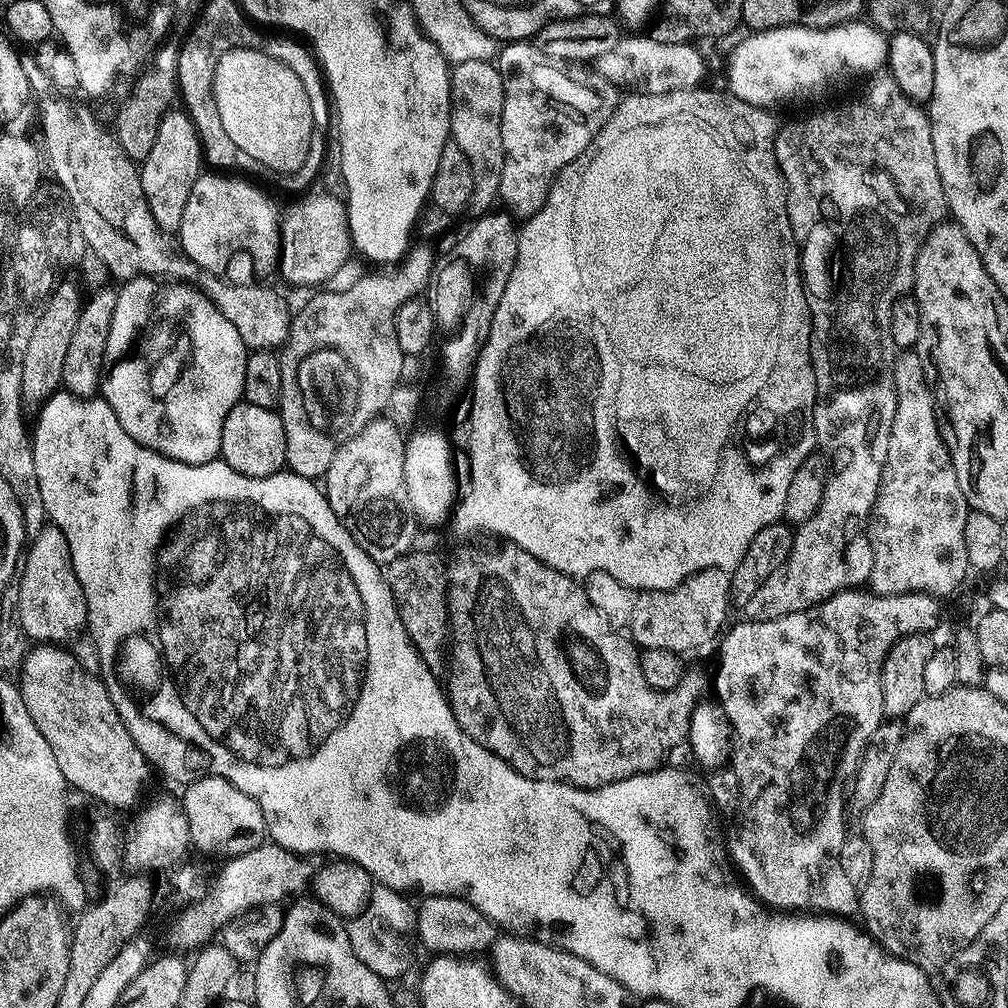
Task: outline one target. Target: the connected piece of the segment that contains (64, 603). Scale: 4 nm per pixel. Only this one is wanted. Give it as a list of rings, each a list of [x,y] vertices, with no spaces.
[[[45,526],[40,533],[31,537],[18,572],[18,584],[19,580],[14,614],[22,622],[22,630],[28,635],[29,641],[68,642],[87,625],[86,598],[78,582],[78,574],[74,574],[70,546],[62,530]]]

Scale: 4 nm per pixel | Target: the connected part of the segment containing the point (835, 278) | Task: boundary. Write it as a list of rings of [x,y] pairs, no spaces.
[[[884,78],[868,88],[868,93],[861,100],[848,104],[845,108],[832,108],[829,112],[820,112],[817,116],[808,116],[805,120],[796,120],[779,129],[776,133],[776,161],[784,179],[784,193],[786,194],[786,210],[793,229],[808,228],[808,233],[802,236],[800,249],[800,279],[804,281],[804,293],[808,303],[808,313],[812,319],[812,333],[810,334],[810,358],[816,379],[816,405],[812,421],[816,431],[816,443],[819,451],[828,462],[830,469],[826,490],[822,494],[822,506],[814,510],[814,518],[802,522],[793,531],[790,554],[786,562],[777,572],[770,574],[750,602],[742,605],[742,612],[750,620],[773,620],[782,618],[786,614],[794,614],[798,610],[813,608],[823,600],[829,600],[834,594],[859,589],[868,584],[868,575],[872,569],[872,547],[868,541],[868,521],[872,514],[872,507],[878,494],[882,466],[886,462],[886,446],[890,442],[890,426],[896,409],[896,391],[892,385],[892,366],[890,357],[894,352],[894,345],[890,338],[890,310],[892,303],[899,296],[911,293],[914,282],[914,262],[920,249],[922,237],[932,228],[945,219],[948,212],[948,203],[942,190],[942,178],[938,178],[938,162],[934,162],[934,142],[932,141],[932,122],[928,113],[921,105],[915,104],[906,94],[898,90],[891,78]]]

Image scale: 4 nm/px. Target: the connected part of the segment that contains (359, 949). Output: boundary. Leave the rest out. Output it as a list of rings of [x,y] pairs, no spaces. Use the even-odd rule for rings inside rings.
[[[375,885],[371,892],[369,901],[364,911],[355,917],[351,917],[345,928],[347,937],[350,938],[350,948],[357,955],[358,960],[370,967],[380,977],[385,980],[398,977],[408,966],[410,948],[415,937],[415,905],[410,904],[411,900],[407,895],[394,891],[393,888],[384,885]]]

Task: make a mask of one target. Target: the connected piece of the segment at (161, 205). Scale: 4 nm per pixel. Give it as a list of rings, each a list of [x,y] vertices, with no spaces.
[[[173,110],[165,114],[158,128],[158,138],[154,138],[154,147],[146,154],[139,170],[142,194],[150,206],[150,214],[154,214],[154,222],[158,222],[163,232],[179,233],[186,198],[190,198],[190,190],[202,174],[200,139],[187,112]]]

